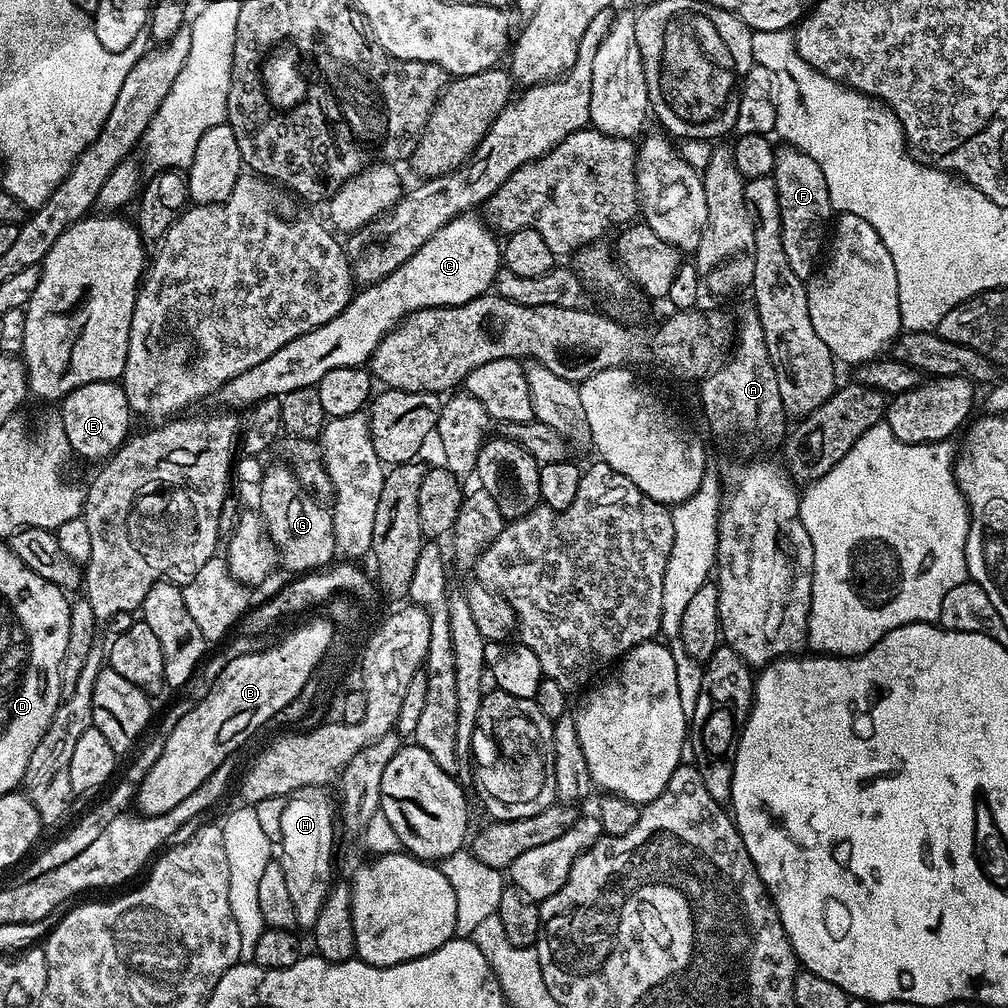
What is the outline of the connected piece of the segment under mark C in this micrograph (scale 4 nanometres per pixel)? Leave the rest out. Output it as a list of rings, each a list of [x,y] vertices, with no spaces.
[[[479,215],[455,216],[434,238],[426,238],[422,246],[398,270],[377,284],[361,287],[338,315],[322,326],[286,342],[282,350],[274,350],[266,362],[250,366],[236,378],[221,385],[218,398],[228,410],[247,410],[266,398],[282,397],[290,390],[315,388],[330,370],[341,366],[359,368],[372,359],[374,350],[386,334],[418,310],[445,308],[470,302],[485,295],[495,285],[502,267],[502,244],[497,233]]]

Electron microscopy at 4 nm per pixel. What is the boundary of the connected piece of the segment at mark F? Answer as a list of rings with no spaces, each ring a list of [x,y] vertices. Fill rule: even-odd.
[[[791,146],[781,147],[777,151],[771,178],[778,190],[782,250],[786,250],[790,270],[794,270],[798,279],[807,281],[817,271],[818,261],[826,244],[826,233],[830,228],[830,217],[833,215],[830,190],[826,190],[826,178],[822,178],[822,170],[818,170],[818,162],[814,162],[814,158]]]

